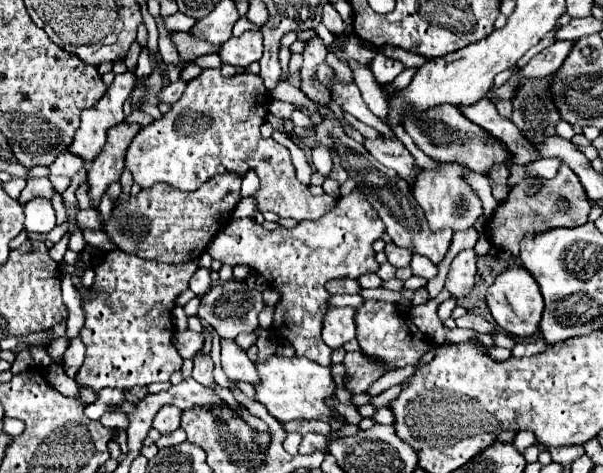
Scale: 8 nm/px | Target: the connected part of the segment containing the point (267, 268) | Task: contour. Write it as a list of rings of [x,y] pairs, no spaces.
[[[355,188],[349,196],[339,198],[337,206],[323,218],[315,222],[303,220],[295,228],[279,226],[277,230],[265,230],[251,218],[231,220],[209,244],[209,254],[223,264],[245,264],[261,274],[269,286],[281,294],[281,300],[275,304],[275,336],[289,342],[295,348],[295,356],[305,356],[317,364],[329,366],[333,350],[321,340],[323,316],[329,310],[331,298],[325,286],[329,280],[359,278],[377,272],[379,262],[375,260],[371,244],[381,238],[383,232],[385,226],[381,218]]]

